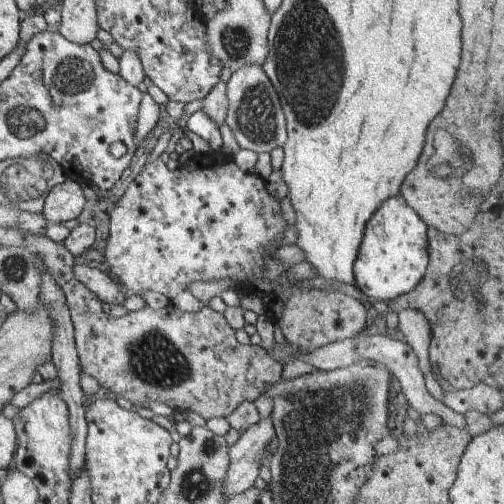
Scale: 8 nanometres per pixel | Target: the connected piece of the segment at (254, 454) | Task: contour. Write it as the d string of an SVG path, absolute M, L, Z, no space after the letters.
M270 417L241 432L239 439L229 448L230 464L224 483L224 494L230 499L254 486L266 454L266 446L275 445L277 434Z

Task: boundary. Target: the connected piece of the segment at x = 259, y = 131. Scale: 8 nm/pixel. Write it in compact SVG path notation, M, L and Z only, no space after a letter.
M248 63L234 71L227 82L227 97L229 107L225 121L242 149L260 154L283 146L287 139L287 120L277 90L263 65Z

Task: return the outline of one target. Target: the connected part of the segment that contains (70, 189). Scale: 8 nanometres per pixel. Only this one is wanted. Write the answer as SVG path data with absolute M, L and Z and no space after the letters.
M66 178L51 188L41 213L49 223L61 223L77 218L87 204L82 184Z

